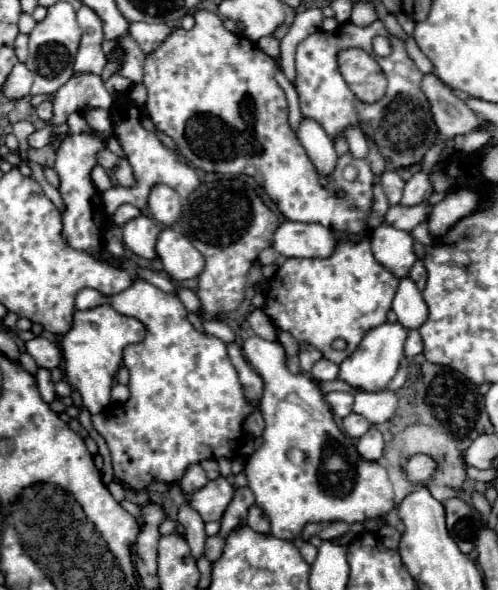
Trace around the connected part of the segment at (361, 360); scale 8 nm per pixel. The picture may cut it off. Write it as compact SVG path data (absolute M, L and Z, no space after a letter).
M382 324L374 330L370 330L364 340L358 344L358 348L352 352L350 358L346 358L340 364L338 378L356 388L358 392L380 392L388 386L388 382L394 378L400 360L404 358L404 342L406 342L408 330L404 326L396 324Z

